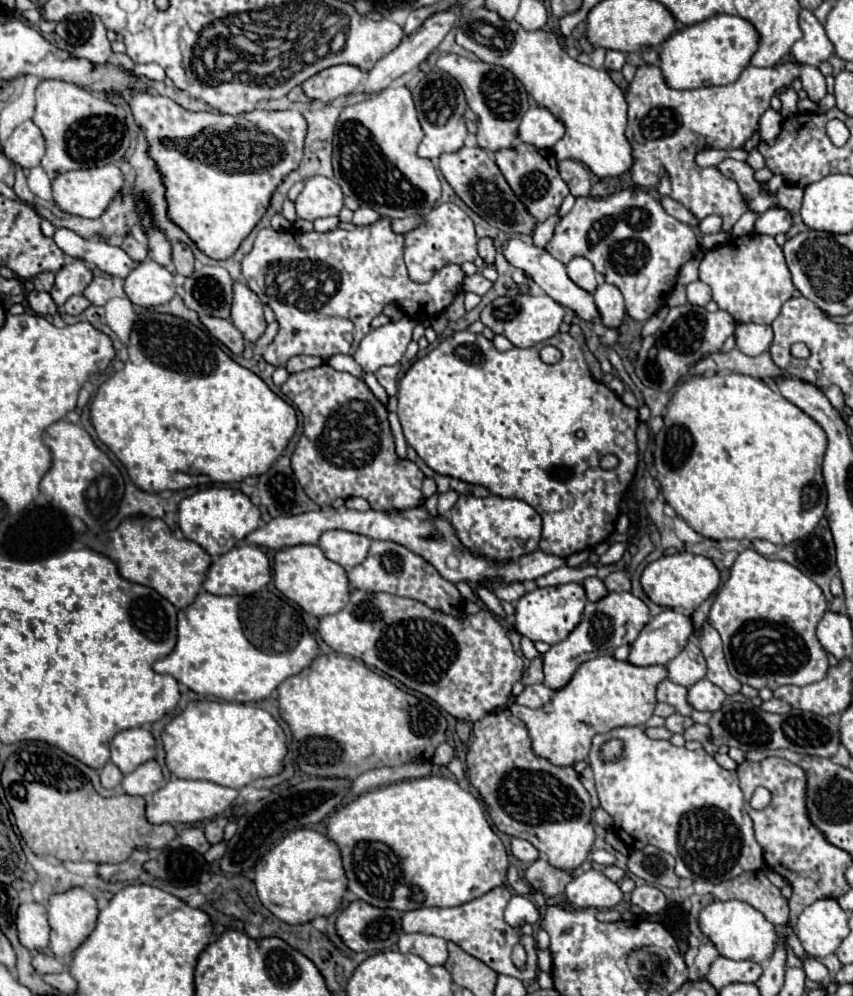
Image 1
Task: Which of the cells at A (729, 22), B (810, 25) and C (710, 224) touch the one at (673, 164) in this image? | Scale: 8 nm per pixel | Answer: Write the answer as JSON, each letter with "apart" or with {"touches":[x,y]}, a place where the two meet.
{"A":{"touches":[701,86]},"B":{"touches":[805,63]},"C":{"touches":[718,216]}}

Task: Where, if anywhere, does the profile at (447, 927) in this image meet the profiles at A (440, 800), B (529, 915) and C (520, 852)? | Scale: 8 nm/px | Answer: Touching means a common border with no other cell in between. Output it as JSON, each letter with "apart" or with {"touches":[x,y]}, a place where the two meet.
{"A":{"touches":[454,906]},"B":{"touches":[504,917]},"C":"apart"}

